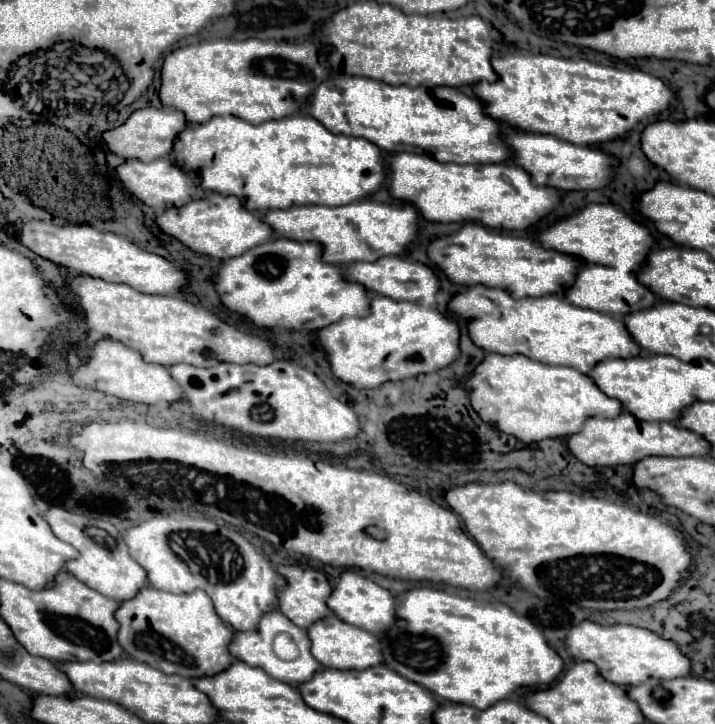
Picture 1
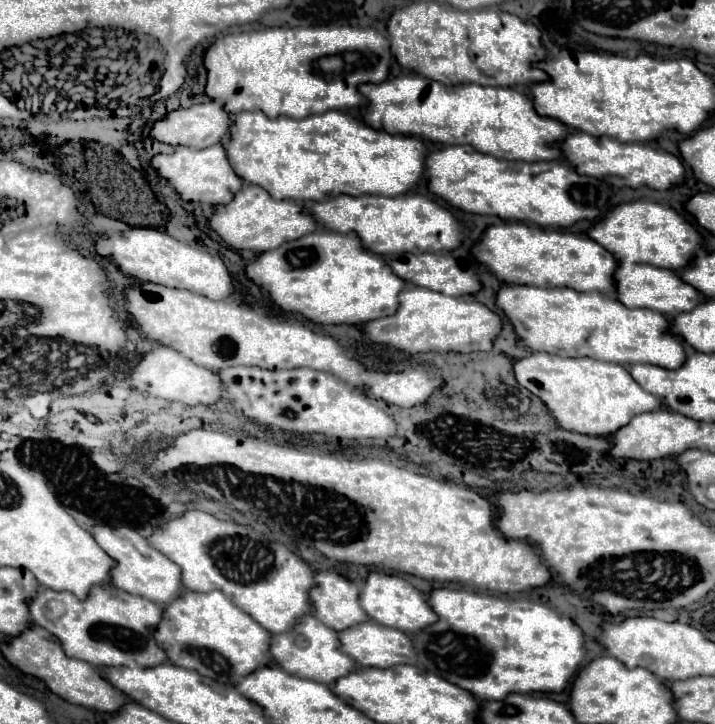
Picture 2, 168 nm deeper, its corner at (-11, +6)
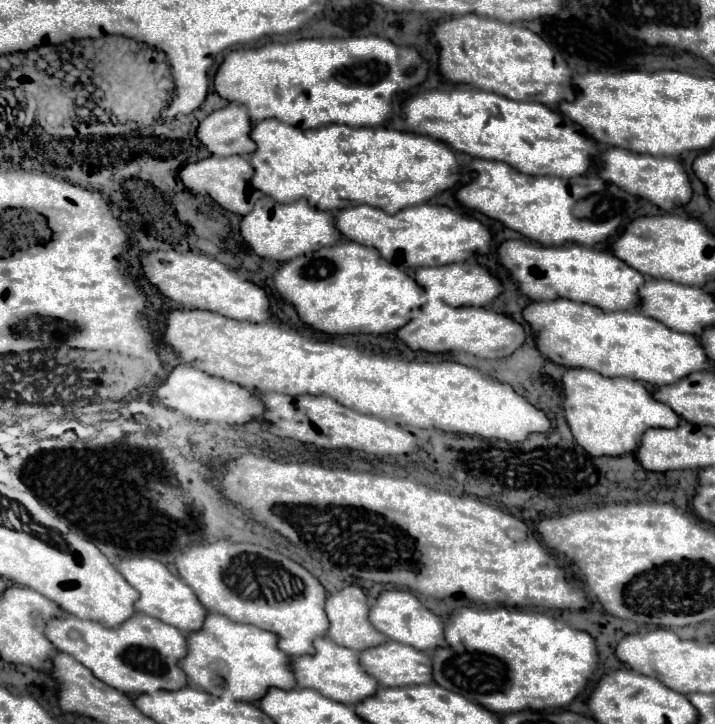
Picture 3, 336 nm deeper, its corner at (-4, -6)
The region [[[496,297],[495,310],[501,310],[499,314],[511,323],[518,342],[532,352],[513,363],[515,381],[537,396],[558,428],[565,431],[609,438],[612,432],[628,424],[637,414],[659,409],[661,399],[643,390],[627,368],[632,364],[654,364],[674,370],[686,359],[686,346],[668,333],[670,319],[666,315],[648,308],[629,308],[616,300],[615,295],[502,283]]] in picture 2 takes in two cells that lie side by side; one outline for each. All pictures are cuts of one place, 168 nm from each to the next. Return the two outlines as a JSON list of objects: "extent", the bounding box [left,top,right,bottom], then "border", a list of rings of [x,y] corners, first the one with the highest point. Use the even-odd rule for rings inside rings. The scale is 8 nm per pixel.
[{"extent":[495,283,687,370],"border":[[[502,283],[495,298],[499,314],[513,326],[518,342],[530,352],[547,352],[561,357],[588,357],[612,362],[628,368],[632,364],[654,364],[670,370],[679,368],[686,359],[687,348],[682,341],[668,333],[670,319],[648,308],[629,308],[616,300],[615,295],[577,292],[573,288],[538,288]]]},{"extent":[513,352,662,437],"border":[[[532,352],[513,363],[515,381],[530,394],[537,396],[554,418],[558,428],[569,432],[577,432],[588,436],[610,437],[612,432],[628,424],[631,418],[662,407],[661,399],[643,390],[626,367],[612,362],[603,362],[588,357],[561,357],[547,352]]]}]

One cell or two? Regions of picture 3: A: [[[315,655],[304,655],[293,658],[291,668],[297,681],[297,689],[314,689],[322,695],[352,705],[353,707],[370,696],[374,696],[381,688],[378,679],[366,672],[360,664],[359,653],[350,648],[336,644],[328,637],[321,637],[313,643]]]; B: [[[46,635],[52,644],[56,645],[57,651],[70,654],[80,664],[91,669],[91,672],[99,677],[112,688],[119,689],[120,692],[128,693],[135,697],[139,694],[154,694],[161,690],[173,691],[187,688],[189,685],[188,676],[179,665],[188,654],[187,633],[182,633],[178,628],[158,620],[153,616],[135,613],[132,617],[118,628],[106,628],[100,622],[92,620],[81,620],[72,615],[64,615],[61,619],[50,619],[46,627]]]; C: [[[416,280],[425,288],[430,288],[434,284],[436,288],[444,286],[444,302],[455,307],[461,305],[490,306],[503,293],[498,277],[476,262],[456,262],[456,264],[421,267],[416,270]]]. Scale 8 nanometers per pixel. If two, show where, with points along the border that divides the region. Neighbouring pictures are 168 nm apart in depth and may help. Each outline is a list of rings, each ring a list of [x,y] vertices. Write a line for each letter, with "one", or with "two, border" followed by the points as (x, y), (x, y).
A: one
B: one
C: one

